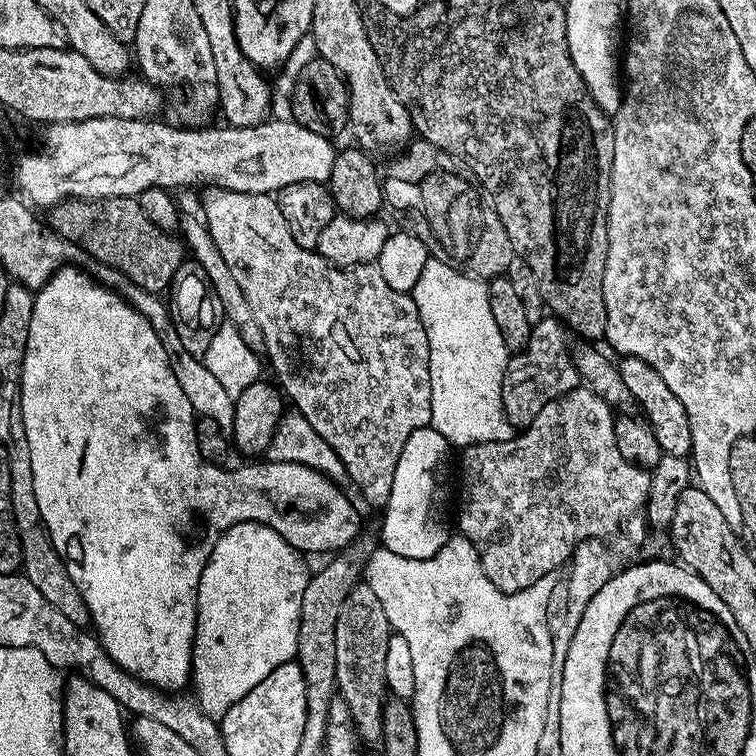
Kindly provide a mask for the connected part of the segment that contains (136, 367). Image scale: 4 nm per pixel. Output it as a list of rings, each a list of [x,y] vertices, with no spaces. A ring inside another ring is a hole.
[[[65,266],[54,273],[35,293],[34,310],[30,314],[30,330],[26,342],[24,365],[20,375],[20,405],[22,422],[26,426],[26,442],[30,442],[30,470],[34,478],[34,498],[38,498],[38,510],[46,526],[52,544],[64,559],[66,574],[78,586],[82,598],[92,615],[95,635],[110,658],[122,670],[126,670],[139,680],[153,684],[164,692],[179,693],[189,687],[192,678],[192,647],[196,637],[196,603],[198,602],[198,582],[218,538],[236,524],[255,522],[266,524],[286,541],[291,548],[301,554],[308,552],[328,552],[335,554],[347,549],[361,535],[360,516],[354,505],[348,501],[344,488],[333,483],[321,472],[316,472],[306,464],[276,462],[265,459],[262,464],[244,462],[241,468],[228,469],[228,466],[208,464],[202,454],[198,454],[196,441],[196,421],[198,419],[190,406],[190,398],[182,390],[172,369],[170,358],[154,334],[154,326],[136,308],[131,308],[119,292],[104,287],[99,280],[87,271],[76,266]]]

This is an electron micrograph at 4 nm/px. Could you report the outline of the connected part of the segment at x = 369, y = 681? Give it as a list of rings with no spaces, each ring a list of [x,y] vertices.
[[[371,583],[356,584],[354,590],[346,594],[342,610],[338,610],[338,626],[334,626],[334,658],[339,699],[344,699],[344,704],[356,723],[355,735],[364,744],[379,745],[382,741],[382,722],[388,692],[386,646],[389,635],[390,625],[386,610],[382,610],[382,602],[378,594],[374,594]]]

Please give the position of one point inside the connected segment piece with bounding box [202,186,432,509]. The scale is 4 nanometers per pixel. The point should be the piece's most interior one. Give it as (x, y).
(352, 354)

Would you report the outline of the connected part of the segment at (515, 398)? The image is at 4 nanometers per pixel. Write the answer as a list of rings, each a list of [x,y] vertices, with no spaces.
[[[545,318],[532,329],[528,345],[509,359],[502,382],[502,402],[513,429],[523,430],[538,418],[546,402],[554,402],[562,394],[574,390],[581,383],[572,361],[572,348],[568,344],[569,329],[555,318]]]

